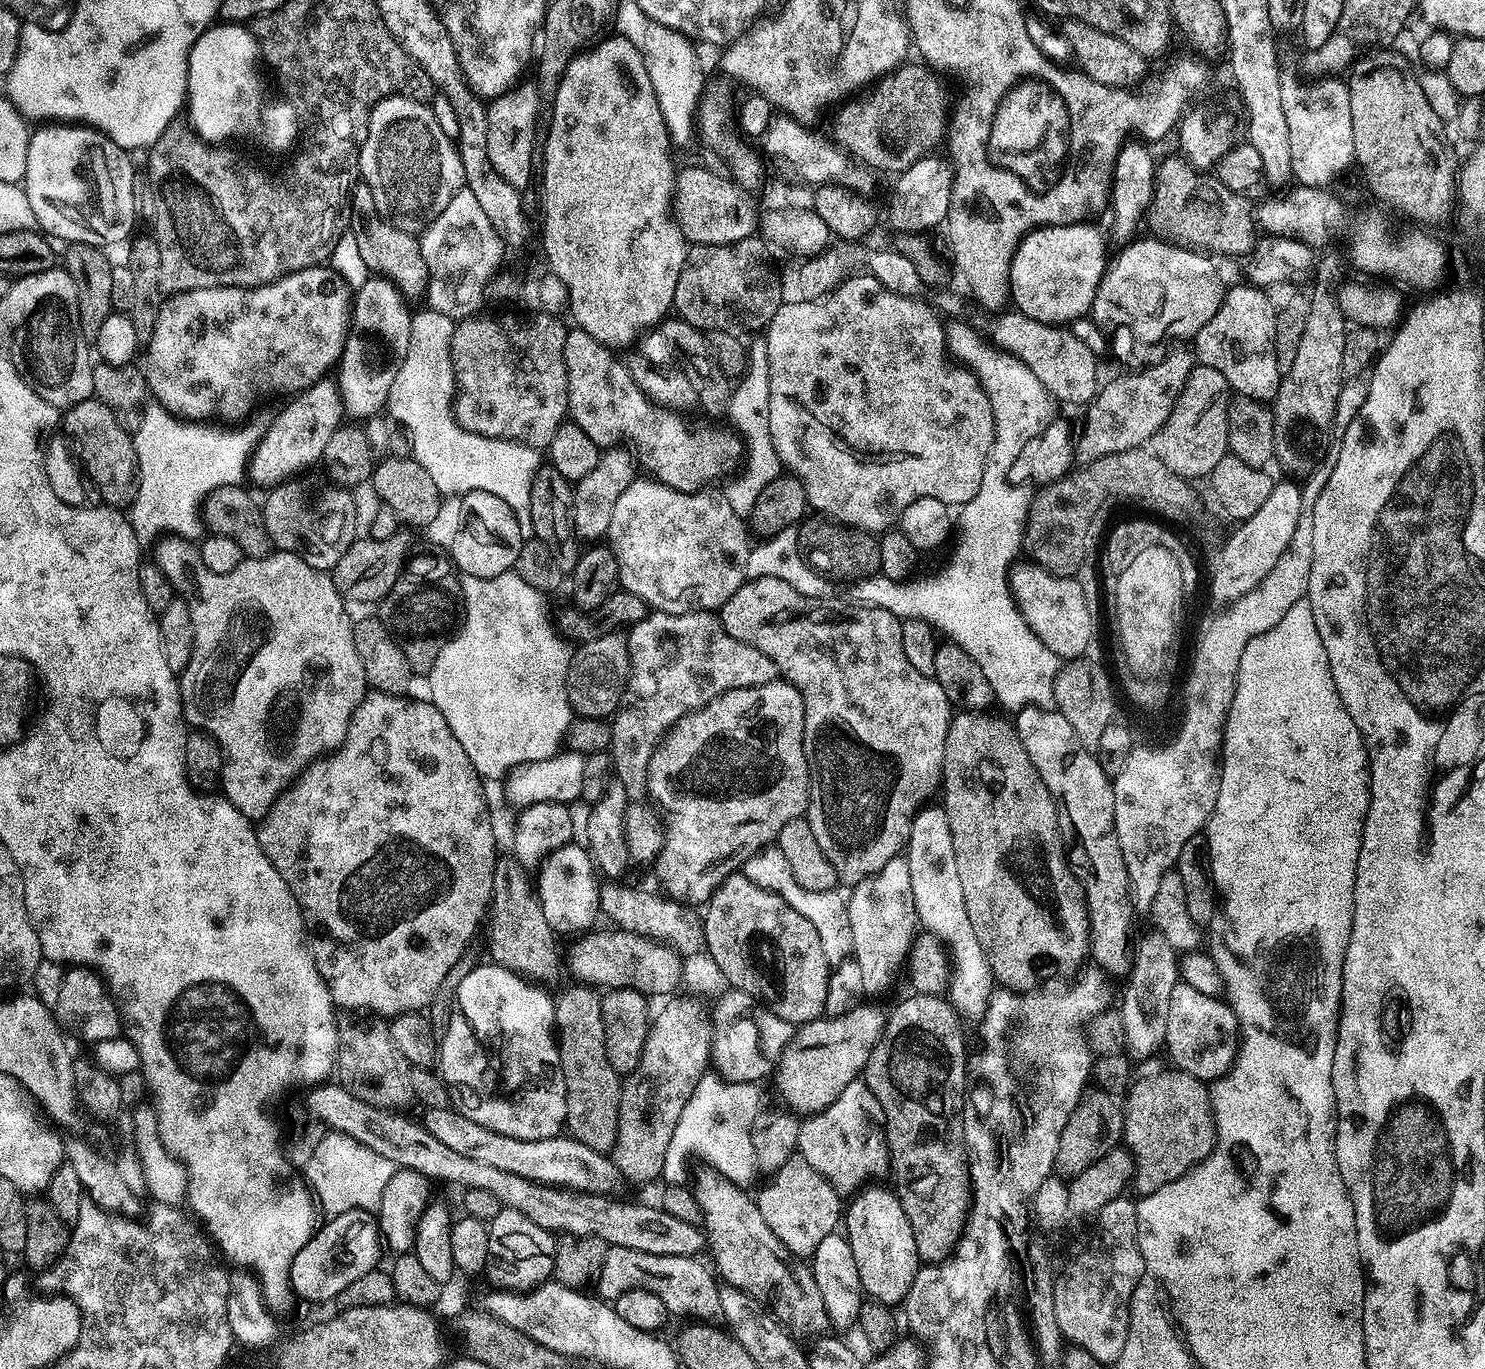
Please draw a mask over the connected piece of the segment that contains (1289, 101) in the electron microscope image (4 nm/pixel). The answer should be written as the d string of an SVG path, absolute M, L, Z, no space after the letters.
M1316 78L1311 82L1304 82L1308 84L1290 84L1290 82L1282 83L1282 109L1283 113L1286 114L1287 129L1290 130L1290 155L1291 155L1291 165L1293 166L1292 174L1297 185L1303 186L1305 188L1328 188L1332 186L1332 183L1339 178L1343 172L1353 171L1354 165L1356 163L1356 155L1354 154L1354 126L1350 126L1350 90L1348 89L1347 83L1340 78Z

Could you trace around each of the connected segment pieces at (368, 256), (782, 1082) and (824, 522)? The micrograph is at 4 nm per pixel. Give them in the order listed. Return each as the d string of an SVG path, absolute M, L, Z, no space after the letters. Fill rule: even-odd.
M367 182L357 183L352 192L350 231L358 238L358 250L362 253L362 262L366 262L369 273L379 274L388 280L404 295L405 301L413 302L427 293L427 266L419 239L413 233L398 230L388 220L380 217L374 206L374 194L370 194Z
M866 1003L853 1006L848 1012L842 1013L840 1016L811 1020L810 1023L801 1024L793 1031L792 1040L785 1046L774 1069L774 1081L776 1080L776 1088L780 1091L781 1098L784 1099L785 1106L783 1107L785 1109L804 1118L821 1112L823 1108L835 1102L838 1094L842 1094L842 1090L846 1090L846 1086L850 1082L857 1080L863 1073L878 1038L884 1033L886 1019L884 1010L882 1012L878 1008L871 1008Z
M827 518L805 519L799 525L799 547L804 560L815 572L825 578L855 582L867 576L875 576L880 570L880 545L877 537L861 528L850 528Z

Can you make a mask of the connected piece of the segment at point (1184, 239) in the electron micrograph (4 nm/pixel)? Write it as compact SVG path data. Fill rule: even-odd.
M1177 155L1161 159L1157 165L1155 194L1146 213L1147 225L1151 226L1155 231L1153 233L1159 239L1169 243L1198 250L1212 250L1220 254L1249 255L1258 239L1258 224L1253 214L1254 204L1252 208L1248 200L1250 198L1245 193L1231 190L1230 187L1223 185L1215 173L1197 172L1192 166L1194 164L1187 157Z

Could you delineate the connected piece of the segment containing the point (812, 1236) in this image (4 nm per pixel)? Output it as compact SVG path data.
M798 1154L773 1173L767 1182L769 1184L754 1196L758 1210L762 1210L762 1218L766 1218L766 1226L778 1234L778 1242L782 1242L782 1246L786 1246L786 1250L790 1250L793 1256L811 1258L814 1250L818 1250L818 1242L837 1231L841 1223L841 1193Z

